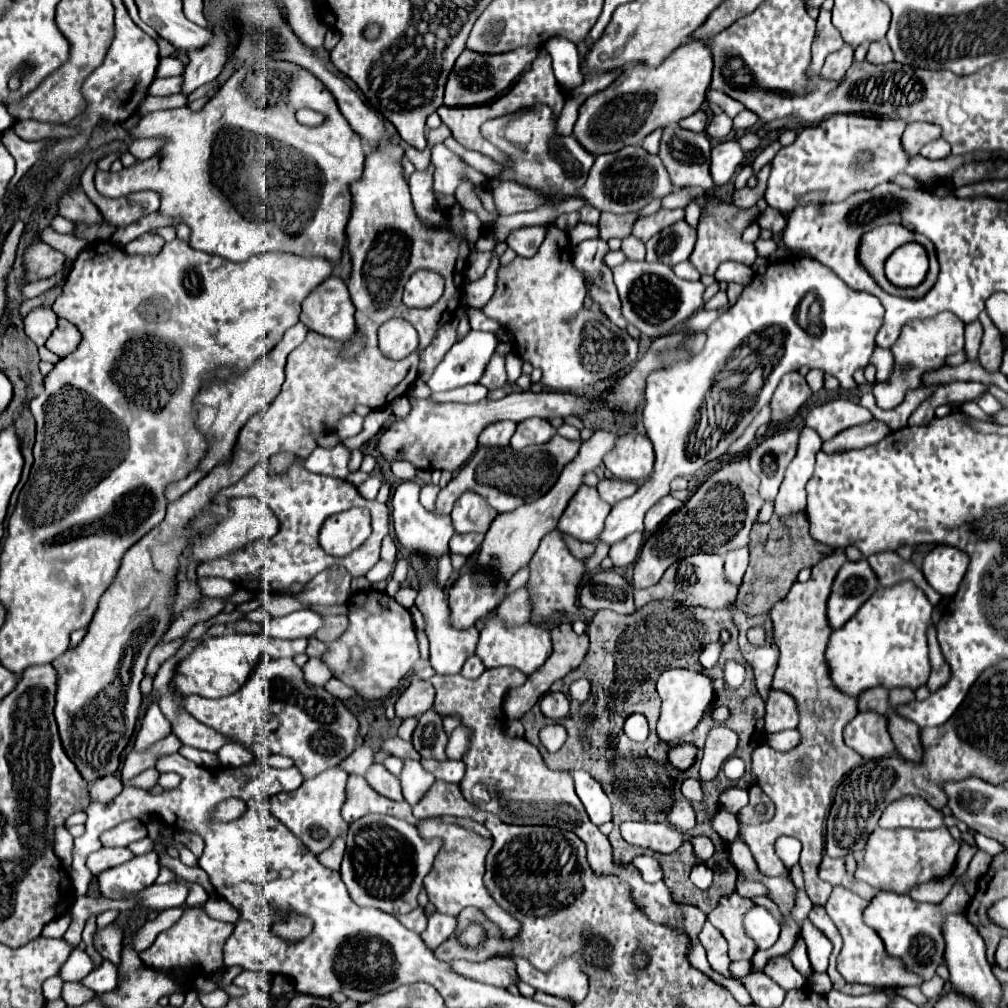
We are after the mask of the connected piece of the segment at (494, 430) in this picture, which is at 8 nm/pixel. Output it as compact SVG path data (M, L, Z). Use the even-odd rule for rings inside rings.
M496 422L496 424L490 424L488 428L482 430L478 442L484 444L484 446L506 446L512 438L516 430L516 424L514 422Z

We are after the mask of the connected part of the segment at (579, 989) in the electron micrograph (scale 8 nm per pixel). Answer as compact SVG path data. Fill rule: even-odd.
M514 956L512 960L516 964L518 976L536 990L542 990L556 998L572 1000L576 1004L580 1004L588 994L586 974L582 972L580 964L570 958L566 958L566 962L558 962L558 966L552 972L540 972L524 958Z

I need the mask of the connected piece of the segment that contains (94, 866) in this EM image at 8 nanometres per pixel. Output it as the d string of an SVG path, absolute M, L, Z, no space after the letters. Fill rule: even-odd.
M100 848L98 852L90 854L88 868L92 870L94 876L98 876L100 872L104 872L108 868L114 868L118 864L124 864L132 858L134 858L134 854L128 848Z

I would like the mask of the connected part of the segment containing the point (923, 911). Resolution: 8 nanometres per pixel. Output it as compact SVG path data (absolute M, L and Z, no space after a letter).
M978 850L968 866L968 872L956 880L952 892L946 896L942 904L922 904L922 902L912 900L910 894L878 892L870 900L868 908L864 910L864 922L878 932L890 956L902 958L908 970L920 974L924 980L930 980L936 974L936 968L942 962L942 954L944 954L942 924L944 924L945 916L963 912L968 908L971 897L966 892L963 883L968 880L978 880L980 876L984 876L990 862L992 862L992 856L984 850Z

